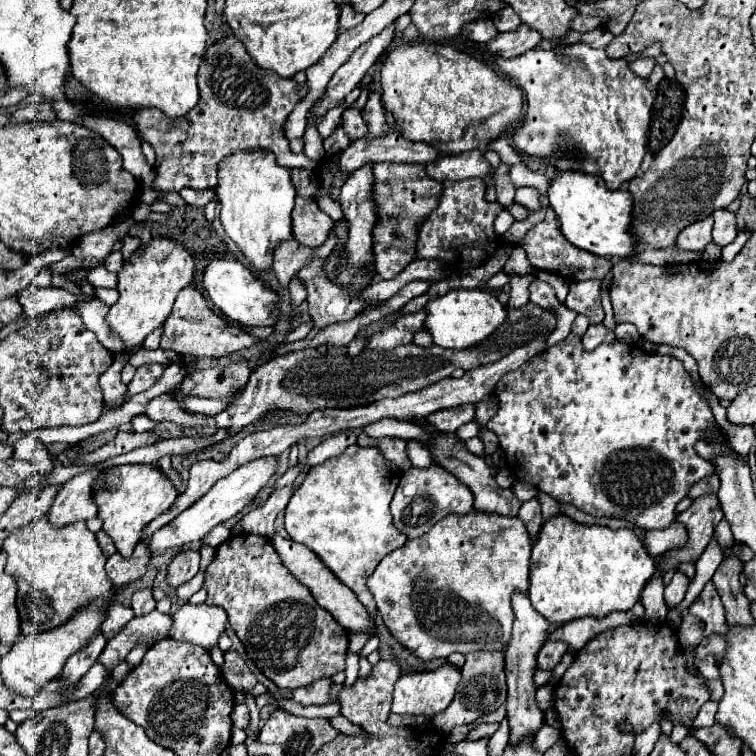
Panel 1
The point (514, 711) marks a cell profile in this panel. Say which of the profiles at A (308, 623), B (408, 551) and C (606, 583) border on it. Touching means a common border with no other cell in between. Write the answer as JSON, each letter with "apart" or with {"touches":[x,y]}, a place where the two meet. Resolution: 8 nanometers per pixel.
{"A":"apart","B":{"touches":[513,615]},"C":{"touches":[539,612]}}

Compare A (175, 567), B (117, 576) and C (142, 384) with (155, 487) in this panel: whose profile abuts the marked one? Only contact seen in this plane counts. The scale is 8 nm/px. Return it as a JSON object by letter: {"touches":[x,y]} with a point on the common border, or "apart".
{"A":"apart","B":{"touches":[132,552]},"C":"apart"}

